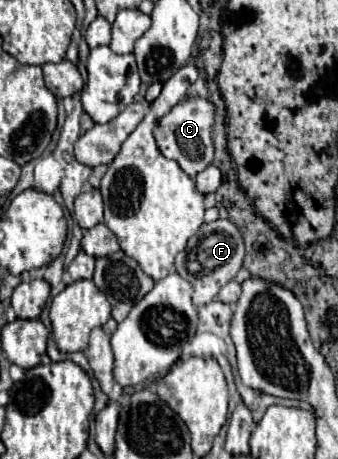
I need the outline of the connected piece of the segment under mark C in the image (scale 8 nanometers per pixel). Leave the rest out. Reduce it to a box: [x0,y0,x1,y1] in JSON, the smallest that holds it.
[153,97,215,179]

